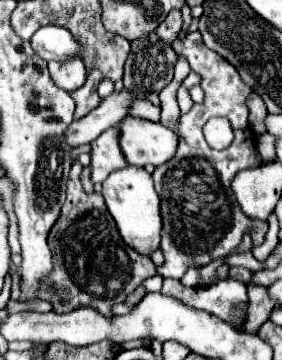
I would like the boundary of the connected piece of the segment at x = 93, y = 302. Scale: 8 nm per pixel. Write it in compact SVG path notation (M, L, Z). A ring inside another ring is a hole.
M73 161L67 181L67 201L61 209L59 219L49 231L49 247L53 251L53 273L43 278L37 297L53 303L53 311L57 313L69 313L79 307L93 307L103 311L103 315L111 315L109 305L123 303L125 297L137 285L141 285L145 279L157 273L157 267L149 257L139 255L121 241L115 221L105 207L103 195L101 193L87 195L79 177L81 177L81 163ZM52 286L71 291L71 301L61 303L53 295L50 289Z

